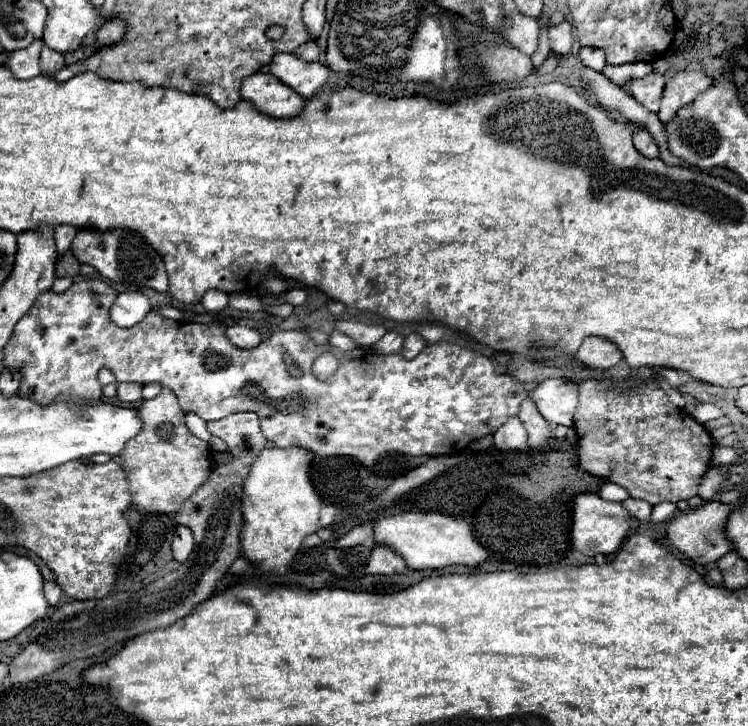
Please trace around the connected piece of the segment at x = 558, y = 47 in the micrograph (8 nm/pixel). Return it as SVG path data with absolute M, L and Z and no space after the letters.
M562 22L558 26L550 26L548 28L548 36L550 36L552 52L556 52L556 54L570 54L572 46L574 46L574 34L572 34L570 22Z

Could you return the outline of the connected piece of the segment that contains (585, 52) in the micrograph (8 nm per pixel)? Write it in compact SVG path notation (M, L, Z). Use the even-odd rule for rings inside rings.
M588 46L580 48L578 56L580 56L580 60L582 60L584 66L588 66L588 68L592 68L596 72L602 72L602 68L606 66L604 50L600 50L600 48L588 48Z

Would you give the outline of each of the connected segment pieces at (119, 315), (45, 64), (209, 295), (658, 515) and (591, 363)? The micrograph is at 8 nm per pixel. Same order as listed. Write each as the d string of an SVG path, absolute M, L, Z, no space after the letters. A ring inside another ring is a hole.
M122 292L118 294L114 306L110 308L110 318L116 326L130 328L144 320L144 316L152 310L148 296L140 292Z
M44 46L44 48L42 48L42 54L40 54L40 70L42 70L42 74L52 76L52 74L56 74L62 66L64 66L64 54L60 54L60 52L50 50L48 46Z
M208 290L206 294L204 294L204 298L202 298L202 308L206 310L206 312L212 312L212 314L216 314L216 312L222 312L226 306L228 306L228 294L224 294L224 292L220 292L220 290Z
M662 502L653 506L651 520L654 520L654 522L662 522L664 518L670 518L676 510L676 504L671 502Z
M588 336L582 342L582 346L578 348L576 358L580 364L584 364L588 368L608 370L622 360L622 354L616 348L616 344L612 344L610 340L598 338L598 336Z

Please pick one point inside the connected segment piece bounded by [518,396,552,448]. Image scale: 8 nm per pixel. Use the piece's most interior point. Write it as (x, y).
(538, 429)

